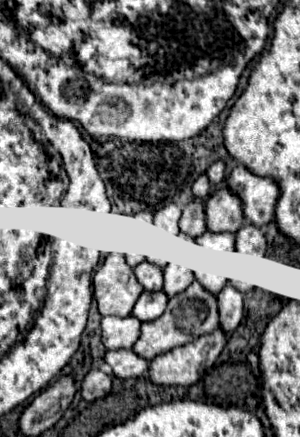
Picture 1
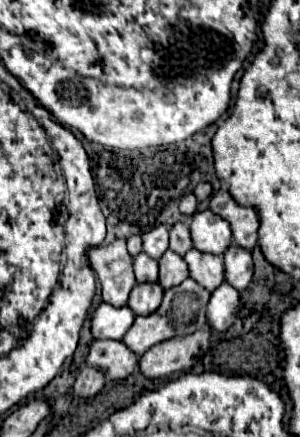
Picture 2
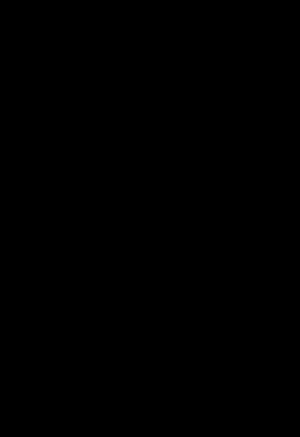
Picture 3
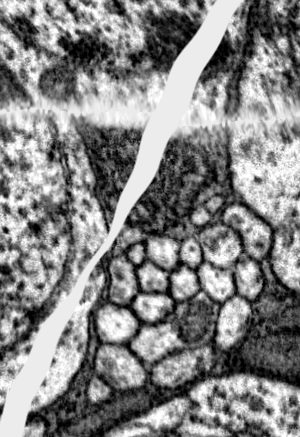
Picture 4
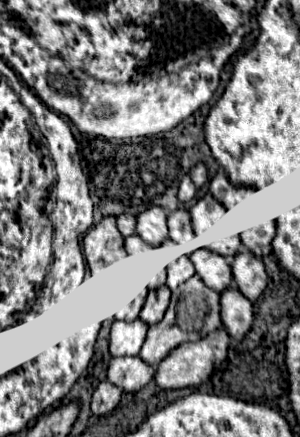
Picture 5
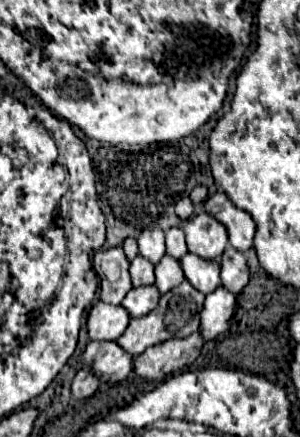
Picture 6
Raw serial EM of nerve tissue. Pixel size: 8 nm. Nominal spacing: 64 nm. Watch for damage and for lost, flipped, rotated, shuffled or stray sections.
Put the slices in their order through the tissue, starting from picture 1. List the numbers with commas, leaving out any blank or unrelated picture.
1, 5, 2, 6, 4

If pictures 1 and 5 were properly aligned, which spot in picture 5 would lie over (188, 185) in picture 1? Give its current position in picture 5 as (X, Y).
(177, 183)

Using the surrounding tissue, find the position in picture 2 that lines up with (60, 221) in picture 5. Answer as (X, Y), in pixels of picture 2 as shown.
(69, 234)

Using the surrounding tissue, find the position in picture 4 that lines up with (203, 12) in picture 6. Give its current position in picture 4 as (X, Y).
(185, 7)

